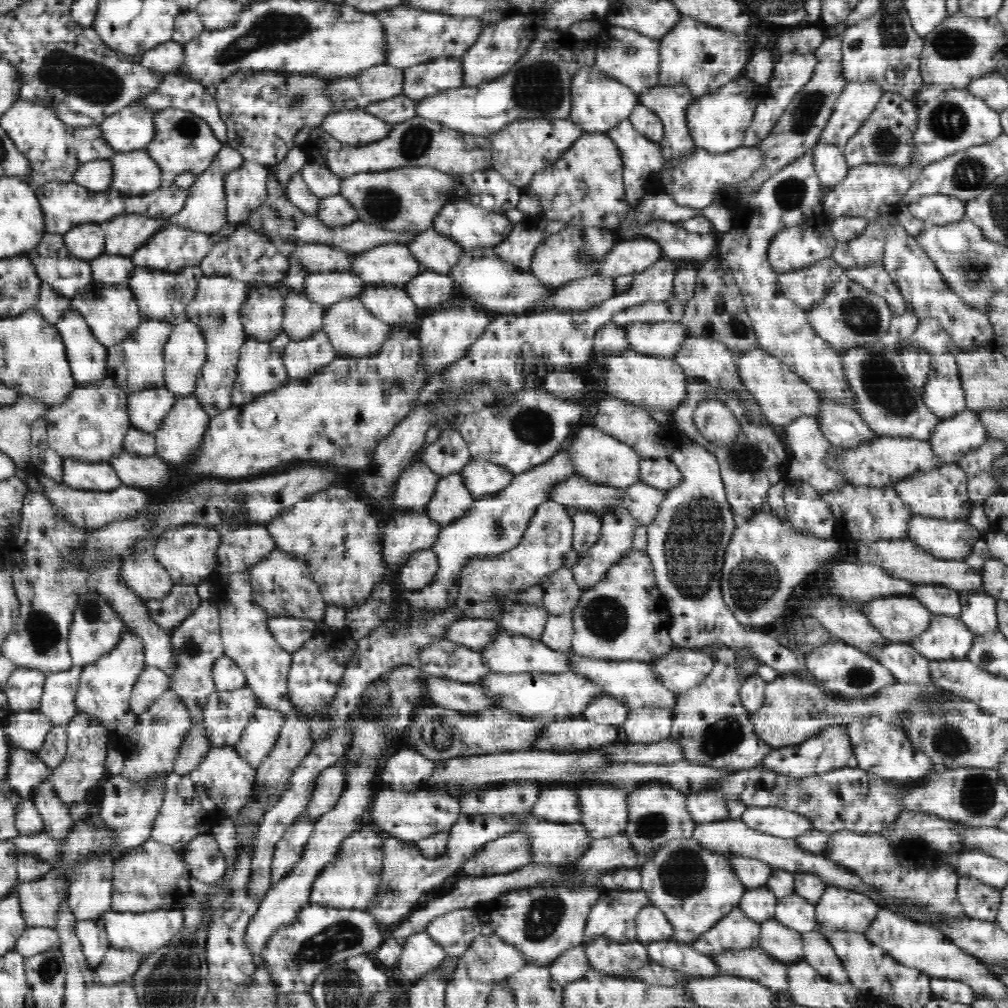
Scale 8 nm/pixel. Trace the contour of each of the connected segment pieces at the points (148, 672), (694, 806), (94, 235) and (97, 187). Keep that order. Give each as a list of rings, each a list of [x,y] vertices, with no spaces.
[[[146,665],[136,684],[132,689],[130,697],[130,708],[140,715],[150,708],[151,704],[163,693],[171,688],[171,678],[160,668]]]
[[[698,791],[686,795],[687,809],[697,823],[711,823],[729,818],[728,801],[715,791]]]
[[[97,223],[78,224],[63,235],[65,246],[71,255],[85,261],[106,254],[105,237],[106,233]]]
[[[96,159],[81,164],[73,181],[94,192],[110,188],[113,182],[113,164],[109,159]]]

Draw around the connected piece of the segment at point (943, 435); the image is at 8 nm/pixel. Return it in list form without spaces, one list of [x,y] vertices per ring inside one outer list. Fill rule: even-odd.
[[[964,409],[954,416],[941,419],[928,441],[934,456],[940,459],[940,465],[958,464],[967,452],[986,441],[986,427],[976,411]]]

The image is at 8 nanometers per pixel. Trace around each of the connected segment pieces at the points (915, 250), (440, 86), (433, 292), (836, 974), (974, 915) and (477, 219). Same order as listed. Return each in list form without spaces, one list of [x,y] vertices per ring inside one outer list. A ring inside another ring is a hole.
[[[900,224],[888,225],[883,233],[886,239],[883,267],[888,272],[890,282],[900,290],[904,304],[907,306],[910,303],[914,308],[912,314],[918,320],[937,319],[958,350],[974,350],[995,342],[995,333],[987,314],[968,306],[944,283],[934,261],[924,253],[916,238],[910,237]]]
[[[442,57],[403,69],[402,93],[418,101],[462,87],[464,71],[458,57]]]
[[[423,271],[416,279],[402,286],[418,309],[434,309],[462,297],[448,273]]]
[[[817,928],[812,932],[803,933],[802,942],[804,945],[803,960],[812,965],[820,976],[834,984],[850,983],[842,961],[838,959],[838,955],[822,931]]]
[[[960,876],[957,897],[970,919],[994,921],[1000,906],[1000,890],[971,876]]]
[[[450,201],[434,216],[431,228],[454,240],[466,250],[477,247],[496,247],[507,240],[510,230],[514,228],[514,223],[505,214],[494,213],[466,201]]]

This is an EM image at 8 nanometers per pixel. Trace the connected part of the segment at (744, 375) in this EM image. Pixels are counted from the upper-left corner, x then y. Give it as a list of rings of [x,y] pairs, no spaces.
[[[754,348],[740,353],[738,371],[743,384],[760,403],[767,422],[772,425],[788,426],[794,419],[801,416],[815,416],[822,406],[823,399],[814,388],[811,388],[792,366],[770,355],[770,353]]]

